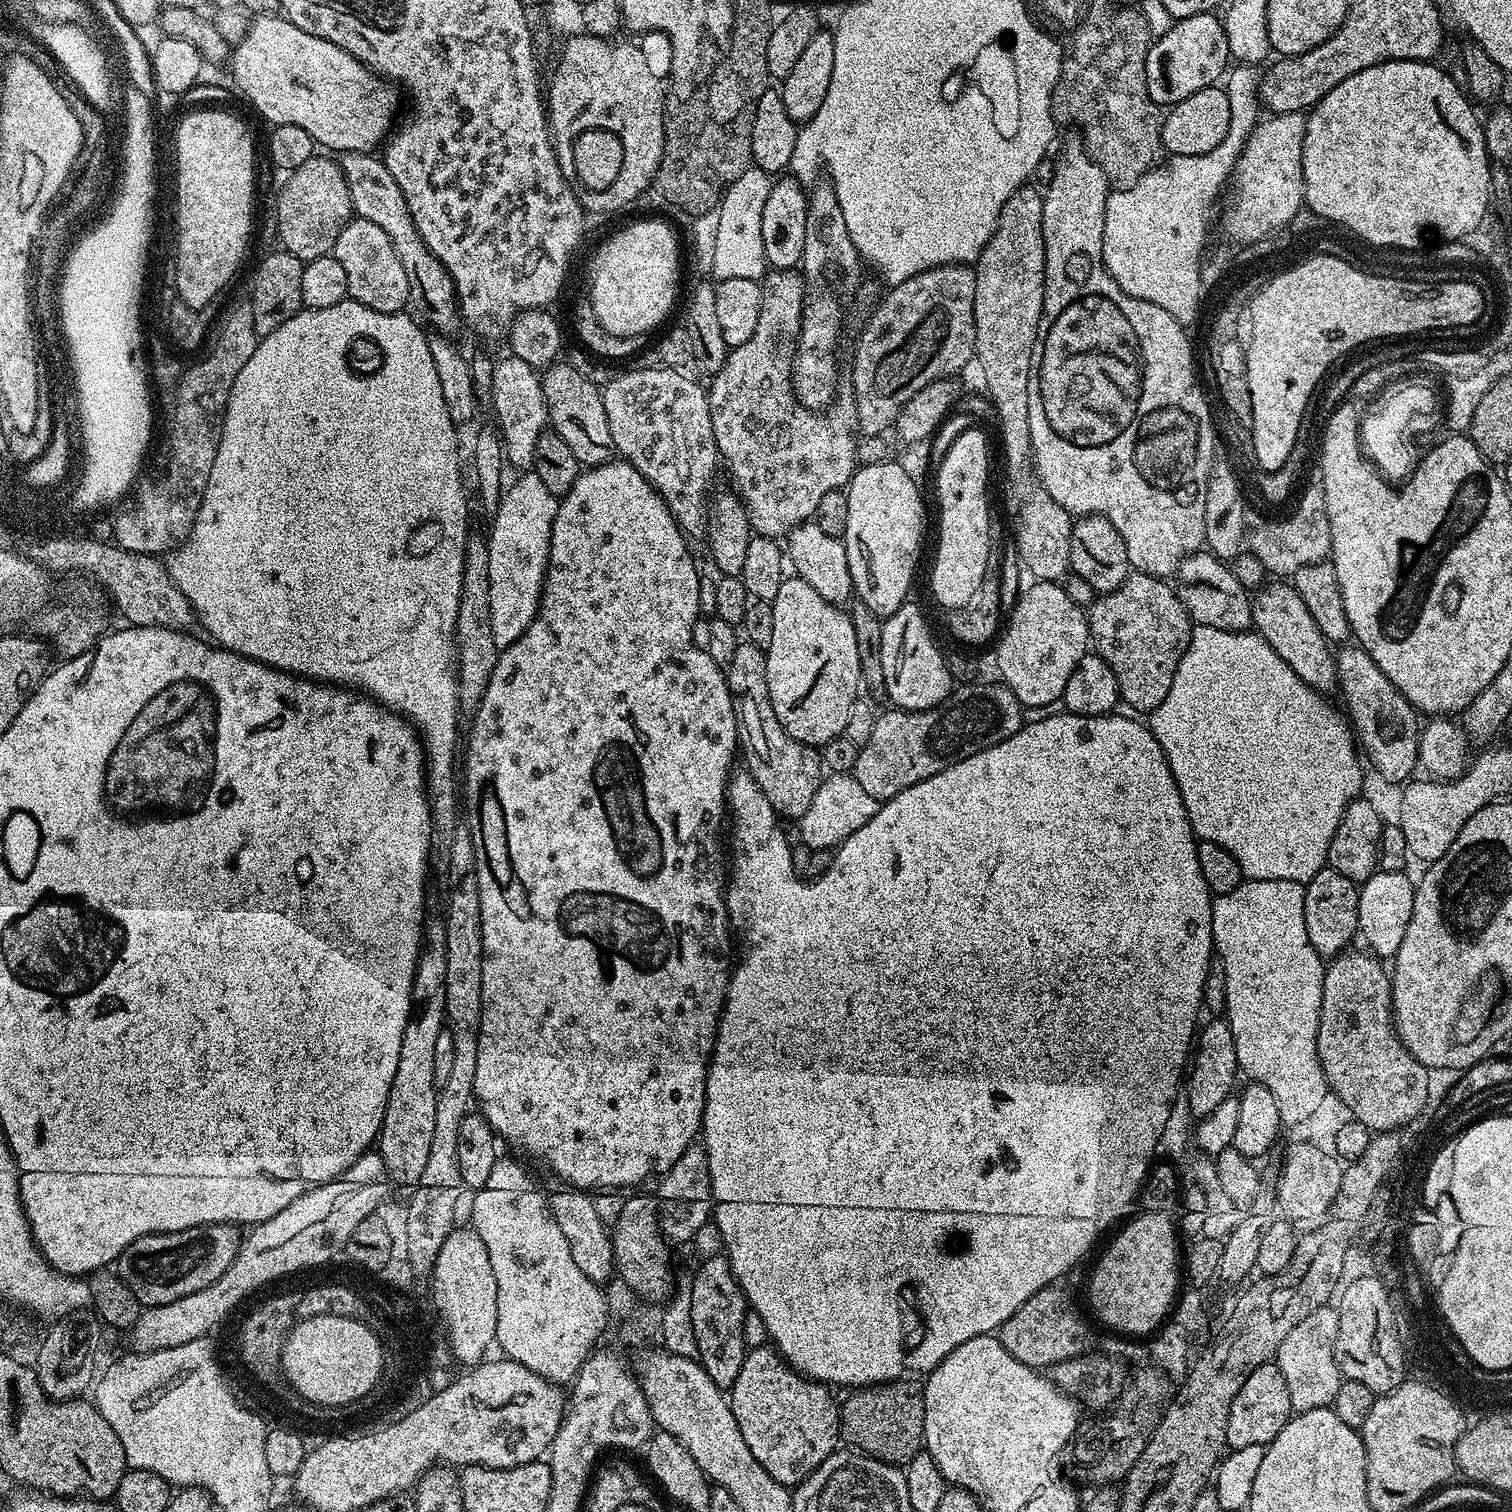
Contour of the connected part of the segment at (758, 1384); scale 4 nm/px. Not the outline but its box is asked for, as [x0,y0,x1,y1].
[730,1347,840,1486]

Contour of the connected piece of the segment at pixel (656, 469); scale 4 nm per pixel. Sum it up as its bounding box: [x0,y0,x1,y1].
[602,366,718,537]

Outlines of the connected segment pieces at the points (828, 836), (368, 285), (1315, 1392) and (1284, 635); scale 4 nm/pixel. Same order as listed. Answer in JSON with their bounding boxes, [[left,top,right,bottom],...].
[[798,774,881,848],[331,218,410,314],[1274,1306,1342,1413],[1252,583,1338,694]]

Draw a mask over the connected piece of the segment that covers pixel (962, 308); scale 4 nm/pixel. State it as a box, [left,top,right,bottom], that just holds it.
[851,264,975,437]

